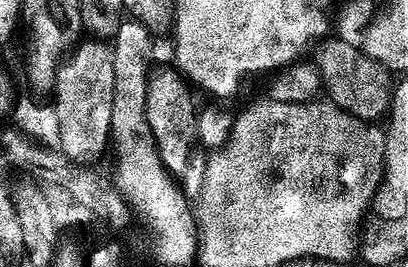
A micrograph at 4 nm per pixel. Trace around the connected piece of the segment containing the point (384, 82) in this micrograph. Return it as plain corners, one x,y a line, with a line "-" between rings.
340,36
326,37
316,50
315,65
321,71
321,84
328,101
366,124
373,124
376,118
384,119
388,115
391,74
383,64
371,60
371,56
359,52
359,48
347,44

